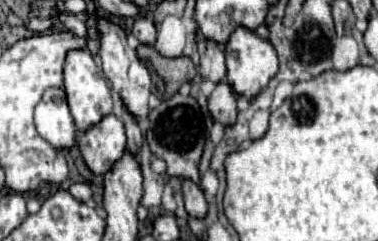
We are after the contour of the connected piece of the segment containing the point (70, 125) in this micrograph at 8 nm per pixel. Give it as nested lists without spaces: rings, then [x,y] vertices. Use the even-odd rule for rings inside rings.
[[[51,87],[45,91],[41,103],[35,107],[35,125],[41,137],[45,137],[53,147],[73,147],[77,129],[61,87]]]

